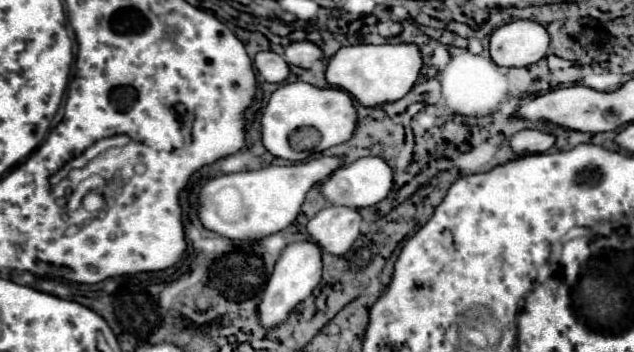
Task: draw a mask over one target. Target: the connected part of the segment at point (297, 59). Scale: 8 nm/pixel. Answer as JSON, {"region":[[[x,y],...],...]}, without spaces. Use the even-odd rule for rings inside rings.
{"region":[[[300,41],[300,43],[290,43],[284,49],[284,61],[288,65],[296,65],[302,69],[310,69],[314,61],[322,59],[322,51],[318,45],[310,41]]]}

